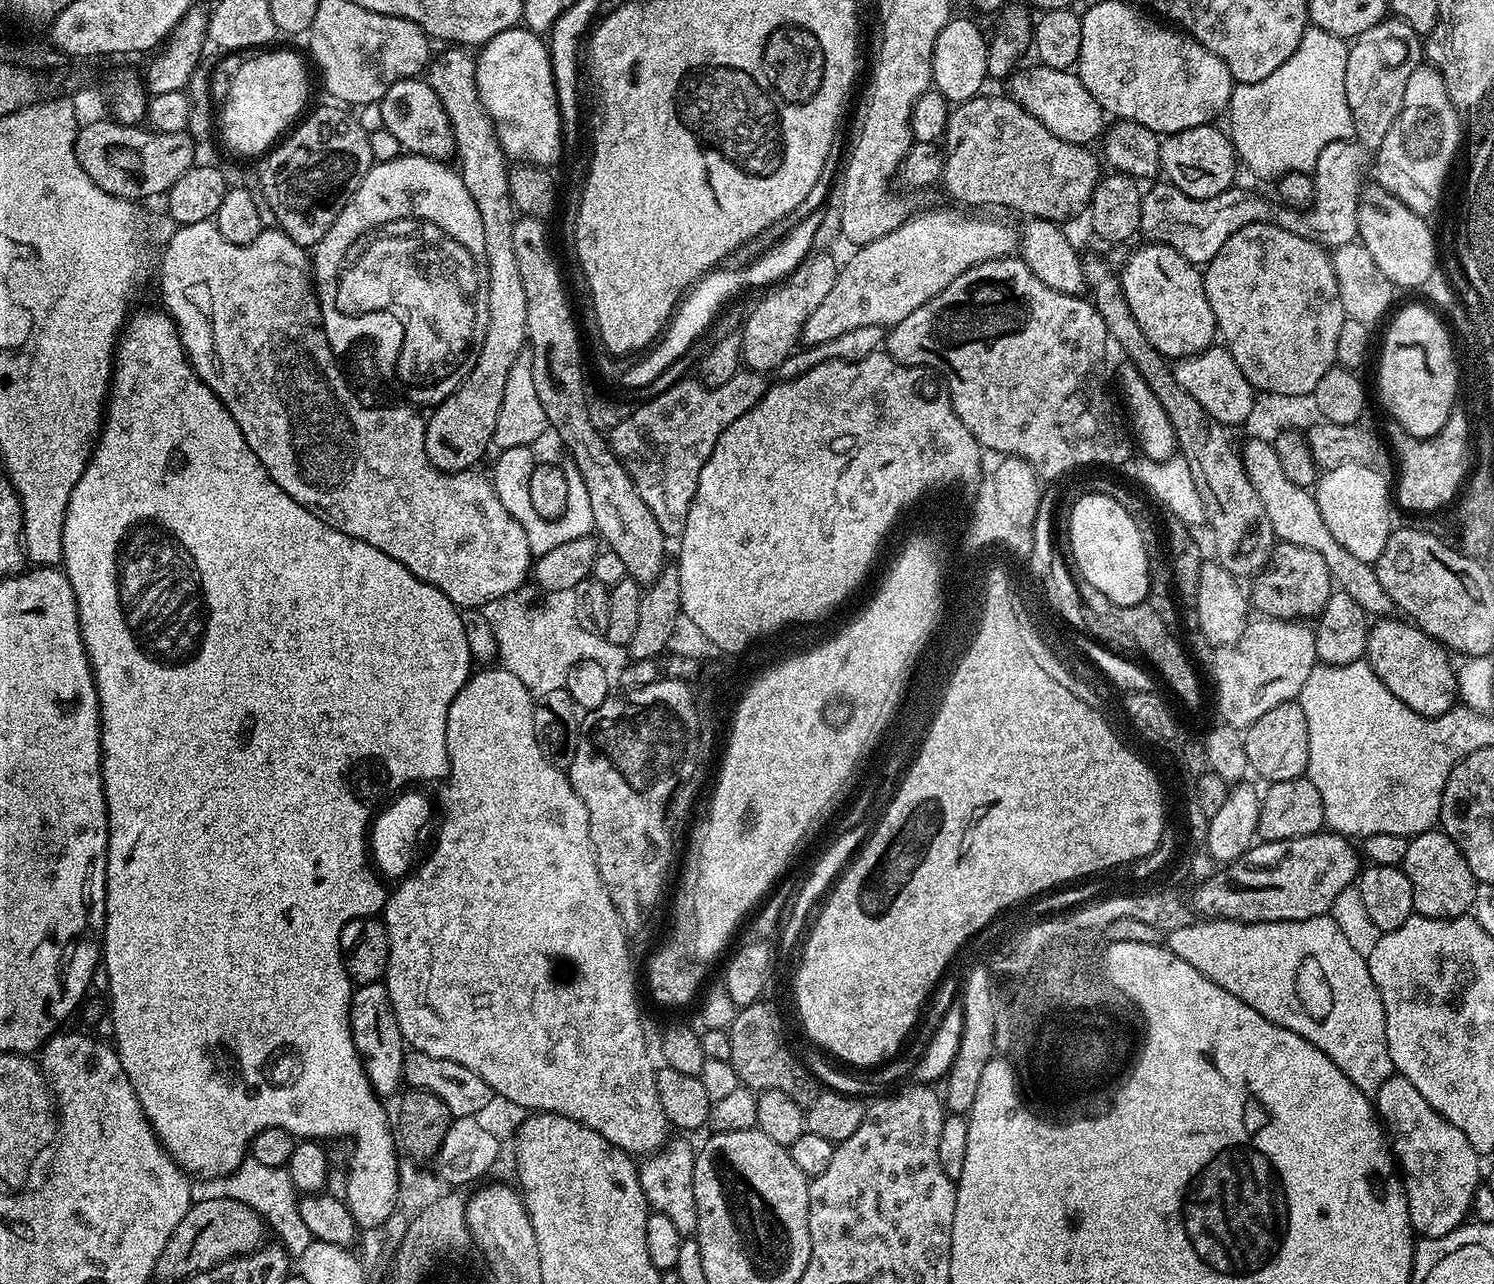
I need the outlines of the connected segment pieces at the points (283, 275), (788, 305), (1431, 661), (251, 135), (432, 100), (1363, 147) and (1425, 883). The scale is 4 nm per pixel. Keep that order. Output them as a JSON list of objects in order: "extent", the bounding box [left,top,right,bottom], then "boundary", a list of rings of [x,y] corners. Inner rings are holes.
[{"extent":[158,220,534,610],"boundary":[[[203,220],[202,222],[194,222],[193,224],[182,224],[175,229],[176,233],[168,240],[168,245],[164,248],[164,253],[158,256],[158,272],[160,268],[160,300],[163,311],[168,313],[168,317],[176,323],[176,329],[180,335],[180,344],[184,348],[184,352],[188,355],[188,361],[192,364],[192,371],[198,374],[198,378],[206,386],[210,386],[210,390],[215,396],[220,397],[220,401],[226,406],[226,410],[230,410],[230,418],[234,418],[234,422],[238,422],[238,430],[242,430],[242,434],[246,438],[246,442],[250,446],[250,450],[254,450],[254,454],[258,454],[258,462],[262,462],[262,466],[266,466],[266,470],[270,474],[270,478],[276,485],[286,494],[290,494],[290,498],[294,498],[294,502],[298,502],[302,506],[306,506],[306,510],[310,510],[310,514],[314,514],[318,518],[322,518],[322,522],[326,522],[334,530],[342,530],[342,534],[350,534],[350,538],[358,538],[362,542],[370,542],[370,546],[374,546],[374,550],[382,550],[382,554],[390,554],[390,558],[394,558],[394,562],[402,562],[402,566],[406,566],[406,570],[410,570],[410,574],[417,576],[422,582],[426,582],[430,586],[434,586],[438,590],[442,590],[442,594],[446,594],[446,598],[450,598],[450,602],[454,602],[457,608],[461,610],[480,610],[485,604],[490,603],[492,599],[498,599],[499,596],[508,595],[511,592],[519,593],[520,583],[530,576],[530,569],[534,563],[534,557],[530,550],[530,542],[526,542],[526,532],[523,524],[519,524],[512,517],[510,510],[506,510],[506,506],[502,506],[502,502],[498,498],[498,494],[492,488],[491,479],[487,475],[479,476],[479,471],[469,470],[467,472],[443,472],[433,466],[426,454],[426,442],[424,441],[424,425],[425,417],[419,416],[417,409],[412,406],[403,406],[404,408],[367,408],[358,397],[352,393],[350,385],[344,381],[344,376],[340,373],[340,368],[336,365],[338,360],[337,353],[332,351],[328,345],[328,339],[324,333],[324,326],[320,319],[320,302],[314,291],[314,269],[309,253],[301,244],[295,244],[292,239],[279,227],[265,228],[258,234],[258,238],[254,238],[254,242],[250,242],[246,246],[238,246],[234,242],[226,242],[226,238],[222,238],[222,234],[218,234],[215,223],[212,220]]]},{"extent":[739,254,838,373],"boundary":[[[809,254],[802,263],[781,282],[773,284],[763,293],[756,309],[744,320],[744,333],[739,333],[740,359],[749,372],[775,373],[784,361],[797,351],[806,318],[818,310],[826,294],[834,287],[838,264],[828,254]]]},{"extent":[1368,618,1457,716],"boundary":[[[1380,618],[1369,627],[1368,664],[1382,678],[1386,690],[1394,694],[1410,710],[1423,716],[1441,716],[1457,703],[1456,674],[1454,664],[1448,661],[1449,649],[1428,636],[1407,619]]]},{"extent":[218,50,308,157],"boundary":[[[264,50],[245,59],[242,70],[238,70],[234,82],[230,82],[226,102],[219,109],[218,136],[220,130],[225,146],[236,156],[263,157],[305,111],[308,72],[304,69],[303,58],[296,52],[268,51],[272,50]]]},{"extent":[378,77,455,161],"boundary":[[[415,77],[399,80],[378,102],[379,108],[381,127],[394,135],[405,153],[443,161],[455,153],[449,118],[446,117],[438,96],[434,94],[433,88],[427,81]]]},{"extent":[1139,18,1424,266],"boundary":[[[1386,18],[1370,26],[1370,30],[1366,30],[1361,36],[1351,41],[1346,58],[1346,102],[1352,111],[1354,136],[1355,139],[1360,139],[1360,144],[1337,142],[1326,146],[1326,150],[1322,150],[1320,162],[1311,173],[1313,200],[1307,208],[1303,210],[1293,210],[1283,206],[1271,208],[1258,193],[1247,192],[1246,189],[1239,188],[1239,186],[1230,187],[1222,194],[1214,194],[1214,198],[1199,200],[1182,194],[1178,186],[1167,182],[1156,182],[1149,187],[1153,187],[1149,192],[1147,189],[1140,197],[1142,218],[1140,219],[1139,235],[1144,236],[1143,239],[1148,242],[1170,245],[1174,250],[1178,250],[1178,254],[1182,254],[1182,258],[1186,258],[1191,264],[1197,266],[1208,265],[1214,258],[1214,254],[1222,250],[1222,242],[1226,242],[1230,234],[1251,224],[1267,224],[1269,221],[1277,224],[1282,230],[1290,230],[1290,234],[1298,234],[1298,238],[1306,238],[1320,245],[1325,250],[1335,250],[1338,246],[1353,243],[1358,236],[1358,206],[1362,191],[1360,175],[1364,172],[1364,159],[1367,156],[1369,159],[1370,154],[1375,154],[1382,146],[1382,140],[1389,133],[1394,118],[1398,118],[1402,110],[1402,97],[1406,94],[1406,82],[1424,59],[1421,33],[1415,32],[1404,20]]]},{"extent":[1402,830,1478,920],"boundary":[[[1443,830],[1411,837],[1402,867],[1406,878],[1410,878],[1410,890],[1414,890],[1412,911],[1415,915],[1453,920],[1455,916],[1463,916],[1471,909],[1478,882],[1472,876],[1464,851]]]}]

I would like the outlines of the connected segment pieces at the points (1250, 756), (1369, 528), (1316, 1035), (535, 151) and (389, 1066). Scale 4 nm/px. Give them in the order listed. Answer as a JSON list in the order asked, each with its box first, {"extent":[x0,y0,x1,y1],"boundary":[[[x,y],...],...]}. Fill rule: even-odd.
[{"extent":[1244,702,1310,784],"boundary":[[[1291,702],[1266,711],[1244,732],[1244,745],[1249,769],[1257,772],[1264,782],[1277,784],[1301,779],[1307,773],[1310,758],[1310,734],[1302,706],[1299,702]]]},{"extent":[1314,462,1394,565],"boundary":[[[1368,462],[1343,464],[1327,469],[1314,485],[1314,495],[1322,518],[1334,534],[1334,542],[1342,542],[1350,554],[1362,558],[1362,562],[1375,565],[1376,560],[1386,550],[1386,542],[1394,531],[1392,508],[1394,496],[1390,491],[1390,480]]]},{"extent":[1166,915,1394,1094],"boundary":[[[1331,915],[1315,916],[1305,920],[1287,920],[1286,922],[1266,922],[1243,924],[1241,920],[1223,918],[1200,918],[1178,930],[1167,933],[1166,947],[1182,962],[1190,962],[1198,974],[1210,978],[1222,990],[1230,990],[1234,998],[1242,998],[1250,1010],[1258,1010],[1262,1018],[1272,1024],[1282,1026],[1302,1038],[1306,1038],[1358,1090],[1374,1094],[1394,1074],[1390,1050],[1386,1042],[1386,1014],[1378,986],[1370,978],[1368,961],[1363,951],[1352,945],[1352,940],[1332,921]]]},{"extent":[476,26,562,166],"boundary":[[[517,26],[494,34],[476,56],[478,94],[509,161],[552,166],[562,153],[558,94],[548,49],[549,45],[537,33]]]},{"extent":[348,983,406,1098],"boundary":[[[387,983],[359,985],[352,993],[348,1017],[354,1046],[364,1064],[364,1072],[370,1078],[372,1089],[381,1098],[395,1097],[402,1088],[406,1045],[390,1002]]]}]

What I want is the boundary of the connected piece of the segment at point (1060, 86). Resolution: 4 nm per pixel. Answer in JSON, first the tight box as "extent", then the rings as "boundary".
{"extent":[1006,66,1106,146],"boundary":[[[1043,66],[1035,67],[1024,69],[1021,67],[1019,70],[1012,72],[1006,84],[1011,99],[1015,100],[1017,104],[1021,104],[1031,116],[1038,118],[1038,122],[1050,134],[1066,143],[1088,146],[1091,145],[1091,140],[1099,141],[1106,131],[1106,113],[1103,106],[1094,98],[1094,94],[1090,94],[1090,90],[1086,90],[1086,86],[1082,86],[1079,75],[1072,70],[1054,70]]]}

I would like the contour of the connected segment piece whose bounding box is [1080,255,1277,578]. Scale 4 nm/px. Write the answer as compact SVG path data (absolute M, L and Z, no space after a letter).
M1085 255L1080 266L1087 295L1098 314L1102 314L1107 339L1111 343L1113 340L1128 355L1125 356L1127 363L1137 368L1166 410L1176 435L1179 455L1183 456L1190 468L1190 475L1202 498L1207 527L1212 527L1212 536L1216 539L1215 563L1230 570L1230 574L1237 578L1255 577L1263 572L1277 538L1270 526L1270 518L1266 518L1266 506L1262 506L1262 498L1258 498L1258 490L1254 490L1246 474L1243 455L1228 437L1229 429L1206 414L1196 399L1178 386L1173 365L1155 348L1150 338L1142 334L1138 322L1134 322L1134 314L1130 314L1119 275L1114 270L1112 272L1100 256Z

